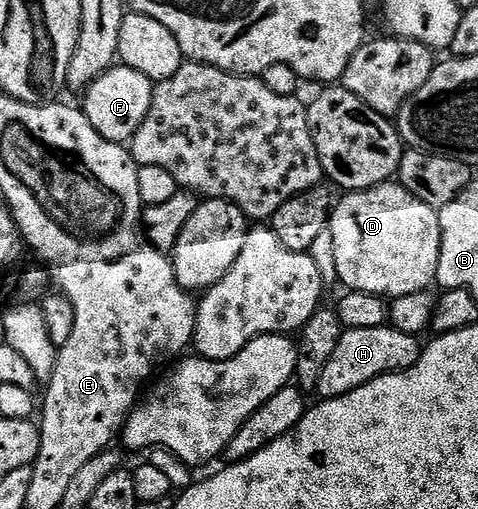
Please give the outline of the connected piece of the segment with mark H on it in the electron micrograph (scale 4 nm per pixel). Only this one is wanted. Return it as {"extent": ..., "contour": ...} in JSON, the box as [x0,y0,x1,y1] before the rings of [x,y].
{"extent":[321,327,421,399],"contour":[[[394,327],[382,329],[347,329],[339,340],[339,346],[331,362],[323,368],[321,390],[324,398],[331,399],[354,394],[369,385],[388,377],[390,373],[406,373],[415,368],[420,356],[415,350],[421,347],[418,336],[403,333]]]}

